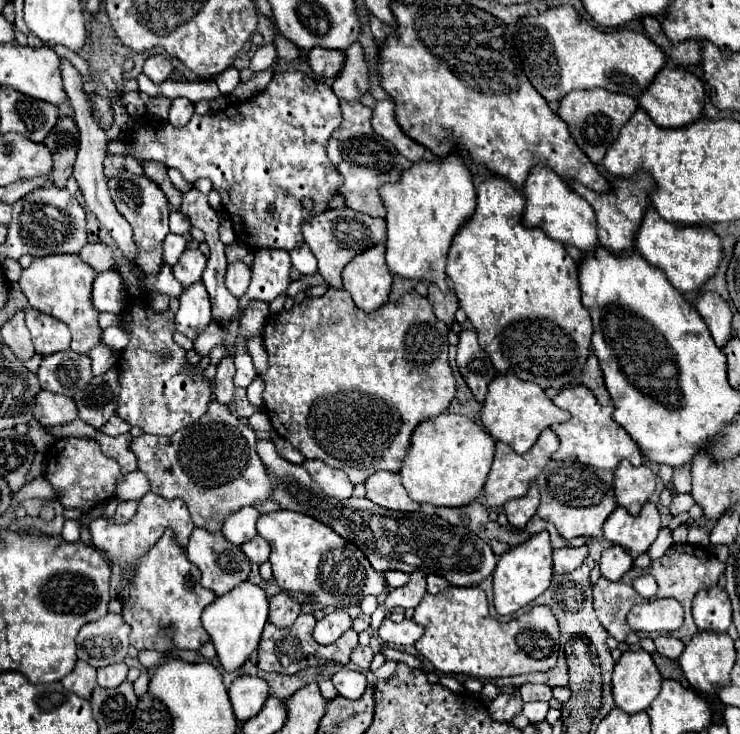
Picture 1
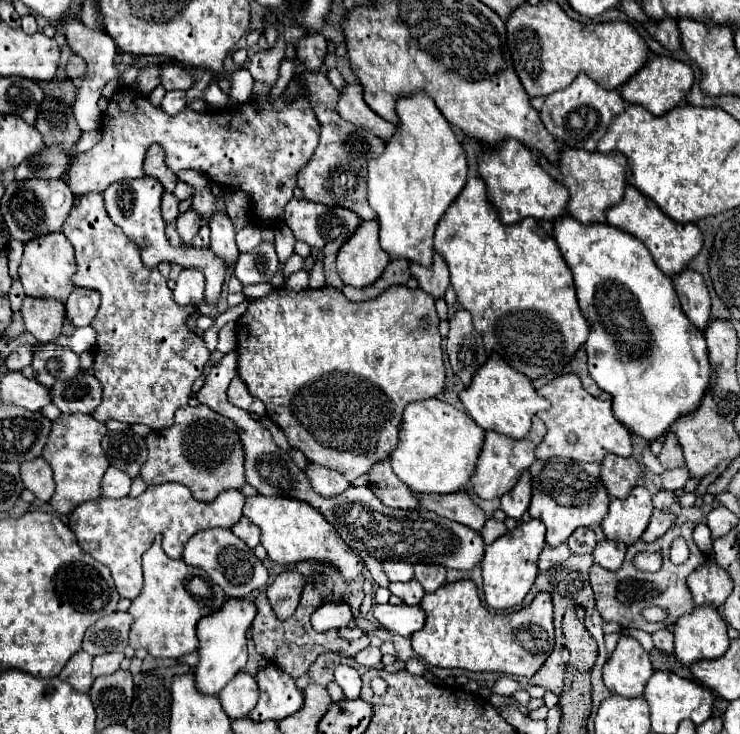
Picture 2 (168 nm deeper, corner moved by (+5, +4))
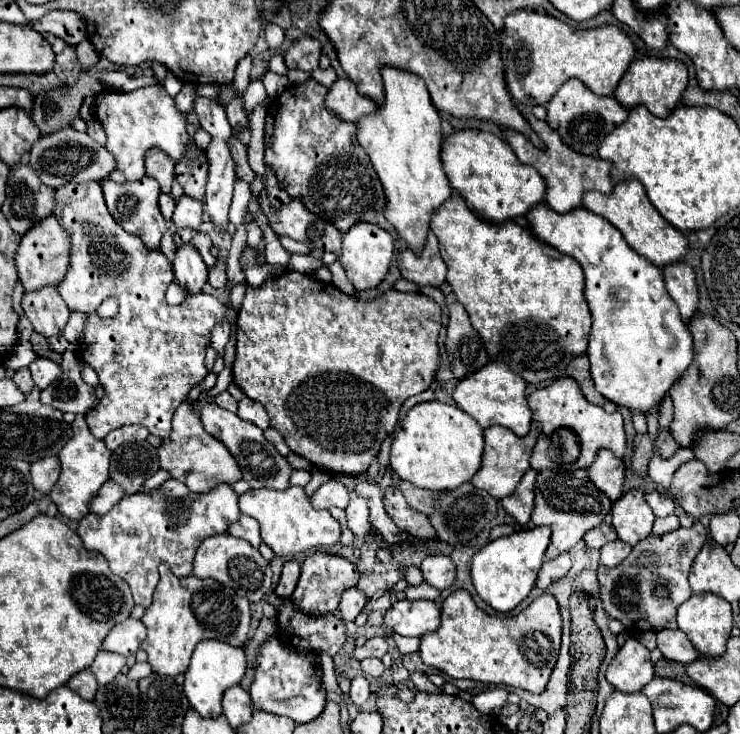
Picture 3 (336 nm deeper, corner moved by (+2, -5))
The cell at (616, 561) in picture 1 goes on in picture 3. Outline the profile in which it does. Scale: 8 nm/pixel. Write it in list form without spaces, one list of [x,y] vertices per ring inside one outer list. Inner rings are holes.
[[[611,541],[601,547],[601,565],[605,567],[617,567],[621,561],[631,553],[631,545],[625,545],[623,541]]]

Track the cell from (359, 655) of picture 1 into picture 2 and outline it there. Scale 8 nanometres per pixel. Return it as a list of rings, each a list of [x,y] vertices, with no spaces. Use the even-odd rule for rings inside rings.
[[[368,646],[368,648],[360,650],[360,652],[354,656],[354,660],[356,660],[358,664],[368,666],[368,668],[380,666],[380,658],[382,658],[382,654],[380,654],[380,650],[378,650],[376,646]]]

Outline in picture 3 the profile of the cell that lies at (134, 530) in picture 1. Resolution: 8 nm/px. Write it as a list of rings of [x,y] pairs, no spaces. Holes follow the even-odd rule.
[[[169,479],[149,493],[125,495],[107,515],[85,515],[79,521],[77,533],[83,547],[101,553],[109,569],[131,587],[135,603],[149,607],[159,581],[157,565],[165,561],[177,577],[191,575],[193,557],[201,541],[211,535],[227,533],[229,525],[239,519],[237,499],[239,495],[229,485],[217,485],[213,493],[199,495],[189,491],[181,481]]]

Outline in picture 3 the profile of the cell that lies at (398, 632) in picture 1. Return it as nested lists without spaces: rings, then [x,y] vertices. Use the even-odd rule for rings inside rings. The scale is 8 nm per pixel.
[[[397,601],[385,611],[383,623],[397,635],[421,637],[439,627],[439,607],[433,601]]]

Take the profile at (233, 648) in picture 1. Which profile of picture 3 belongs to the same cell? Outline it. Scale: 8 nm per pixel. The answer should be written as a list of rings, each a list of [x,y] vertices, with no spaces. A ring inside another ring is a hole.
[[[203,639],[193,651],[191,665],[185,673],[185,683],[183,683],[183,689],[191,707],[201,717],[221,715],[221,697],[225,689],[237,685],[243,679],[245,669],[247,669],[247,657],[245,657],[243,647],[235,647],[217,639]]]

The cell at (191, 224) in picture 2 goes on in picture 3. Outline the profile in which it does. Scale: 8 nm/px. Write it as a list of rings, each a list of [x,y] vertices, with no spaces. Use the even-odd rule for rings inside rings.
[[[183,195],[177,201],[175,213],[173,213],[173,227],[199,231],[201,223],[203,223],[203,205],[199,201],[193,201],[191,197]]]

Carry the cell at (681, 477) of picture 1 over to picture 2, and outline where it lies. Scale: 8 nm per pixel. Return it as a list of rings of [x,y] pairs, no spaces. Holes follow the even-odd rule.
[[[666,436],[666,442],[664,442],[664,448],[658,456],[662,468],[670,470],[670,468],[678,468],[678,466],[684,466],[684,454],[682,454],[682,446],[678,444],[676,436]]]

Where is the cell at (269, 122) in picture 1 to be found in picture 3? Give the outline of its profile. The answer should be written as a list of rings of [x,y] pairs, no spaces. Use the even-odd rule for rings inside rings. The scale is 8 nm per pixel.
[[[149,85],[149,87],[129,91],[129,93],[125,93],[125,91],[103,91],[97,95],[97,115],[95,117],[101,121],[101,125],[107,133],[107,145],[105,147],[109,153],[113,153],[113,157],[117,161],[115,169],[125,175],[125,181],[139,181],[145,175],[145,153],[147,153],[147,149],[159,147],[171,157],[171,161],[179,163],[191,145],[191,135],[185,131],[187,117],[175,109],[173,99],[165,97],[163,85]]]

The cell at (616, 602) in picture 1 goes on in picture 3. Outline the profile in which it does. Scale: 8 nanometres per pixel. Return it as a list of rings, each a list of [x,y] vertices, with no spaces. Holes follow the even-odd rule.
[[[695,521],[691,529],[679,527],[673,533],[667,535],[649,535],[645,541],[641,541],[637,547],[633,547],[631,555],[619,565],[619,567],[599,567],[599,595],[603,601],[603,609],[611,619],[617,619],[625,625],[627,631],[661,631],[667,623],[675,621],[677,607],[685,603],[693,591],[687,583],[687,575],[691,569],[691,563],[699,555],[703,543],[707,541],[709,533],[707,529]],[[681,539],[691,539],[691,549],[685,555],[677,555],[677,547]],[[641,551],[659,551],[659,565],[657,567],[639,567],[637,557]]]

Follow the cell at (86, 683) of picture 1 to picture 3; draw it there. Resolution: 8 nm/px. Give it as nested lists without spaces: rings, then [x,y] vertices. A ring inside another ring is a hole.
[[[83,669],[83,671],[75,673],[75,675],[69,679],[67,685],[69,685],[79,697],[89,699],[89,701],[93,701],[95,693],[97,693],[97,681],[95,681],[91,669]]]

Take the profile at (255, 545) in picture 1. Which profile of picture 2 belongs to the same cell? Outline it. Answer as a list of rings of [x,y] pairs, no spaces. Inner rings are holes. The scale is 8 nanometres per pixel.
[[[242,516],[242,520],[238,524],[234,524],[232,532],[240,540],[244,540],[250,548],[256,548],[260,544],[260,530],[258,530],[258,526],[254,522],[250,522],[246,516]]]

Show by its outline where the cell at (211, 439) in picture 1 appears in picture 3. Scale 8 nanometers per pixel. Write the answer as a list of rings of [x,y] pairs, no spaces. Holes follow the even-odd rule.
[[[189,403],[179,405],[175,411],[173,433],[159,447],[159,463],[161,469],[171,475],[171,479],[185,483],[193,493],[209,493],[221,483],[231,485],[241,479],[241,469],[229,449],[203,429],[199,415]]]

